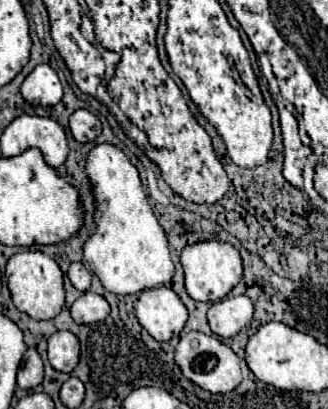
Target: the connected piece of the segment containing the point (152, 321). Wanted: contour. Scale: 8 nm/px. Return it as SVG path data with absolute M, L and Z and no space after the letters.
M167 286L143 290L135 314L141 326L159 342L179 336L189 316L181 298Z

